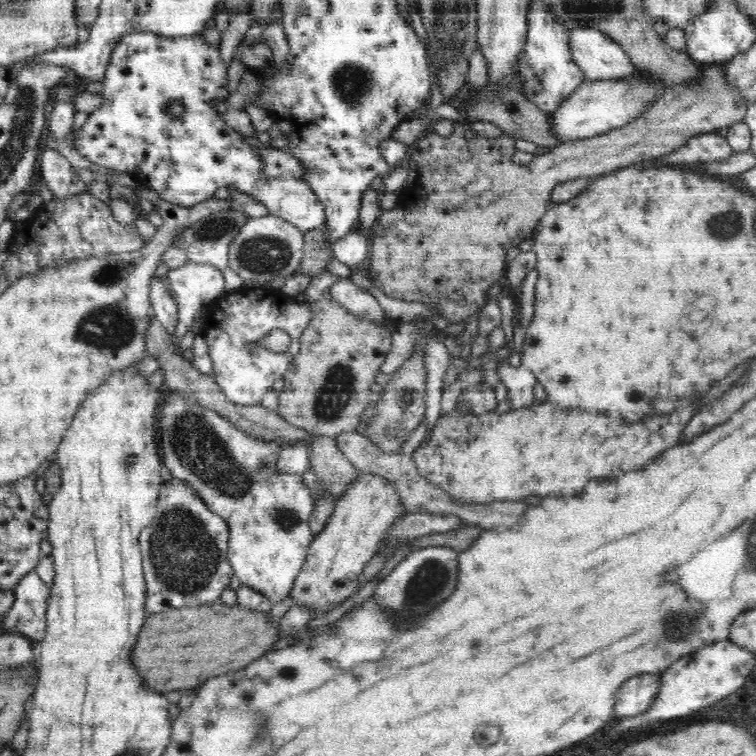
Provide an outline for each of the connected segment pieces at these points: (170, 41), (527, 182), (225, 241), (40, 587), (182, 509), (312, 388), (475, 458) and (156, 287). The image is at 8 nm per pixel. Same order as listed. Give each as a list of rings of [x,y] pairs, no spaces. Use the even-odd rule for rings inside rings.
[[[134,31],[128,36],[124,35],[120,37],[120,42],[126,44],[130,50],[134,50],[134,54],[112,54],[110,63],[103,79],[103,85],[101,89],[101,95],[103,96],[102,104],[99,105],[98,110],[90,113],[83,126],[76,132],[73,147],[80,153],[84,158],[92,161],[98,166],[104,166],[104,168],[112,168],[118,172],[126,172],[134,176],[139,182],[148,182],[148,188],[151,190],[158,190],[158,194],[165,201],[179,205],[180,207],[192,206],[196,204],[204,203],[205,200],[212,199],[212,196],[216,194],[218,188],[228,188],[228,186],[234,186],[238,192],[242,194],[248,194],[252,196],[254,200],[258,200],[260,204],[264,204],[268,208],[268,213],[271,216],[278,217],[279,219],[285,220],[287,223],[293,224],[296,228],[299,228],[303,233],[315,228],[323,228],[326,222],[325,206],[322,201],[317,197],[317,193],[310,188],[310,185],[304,180],[297,178],[274,178],[266,177],[264,175],[265,170],[265,159],[260,153],[256,151],[248,142],[244,141],[243,135],[237,131],[237,129],[231,129],[230,125],[225,123],[224,116],[220,118],[216,114],[216,108],[214,108],[214,100],[228,100],[230,92],[226,90],[226,84],[228,84],[228,64],[226,61],[222,61],[220,58],[220,45],[211,45],[206,39],[202,39],[202,36],[184,36],[178,38],[168,38],[162,35],[154,34],[153,32],[146,32],[144,34],[136,34],[134,38]],[[170,102],[177,102],[184,107],[181,115],[170,115],[166,113],[166,106]]]
[[[704,66],[701,82],[696,86],[676,86],[672,90],[663,90],[638,118],[625,127],[613,129],[592,139],[560,142],[556,148],[536,152],[526,166],[514,161],[506,162],[506,152],[502,154],[498,148],[488,150],[488,138],[474,134],[474,130],[470,130],[466,124],[453,126],[456,132],[446,137],[435,130],[424,133],[411,146],[410,154],[410,160],[418,164],[418,170],[422,174],[416,180],[418,188],[408,186],[405,189],[422,190],[422,204],[414,202],[406,208],[382,210],[380,220],[376,220],[368,234],[372,240],[372,252],[364,272],[372,278],[372,284],[390,298],[404,302],[424,302],[430,308],[438,306],[444,318],[452,324],[470,320],[474,312],[480,312],[484,308],[488,290],[492,290],[490,286],[502,281],[504,268],[508,267],[506,250],[518,247],[530,237],[538,221],[545,216],[550,204],[550,194],[558,184],[576,178],[594,178],[621,168],[633,167],[634,164],[651,162],[680,150],[698,135],[713,134],[720,128],[729,128],[742,121],[748,104],[736,98],[731,87],[724,82],[724,67]]]
[[[229,209],[217,211],[203,219],[202,222],[195,222],[175,235],[171,244],[186,252],[189,262],[194,264],[210,264],[210,266],[224,271],[228,267],[230,245],[239,233],[240,227],[244,226],[248,219],[241,212],[234,212]]]
[[[32,571],[17,584],[17,588],[13,593],[14,604],[4,614],[4,630],[12,632],[12,635],[22,634],[22,636],[34,638],[34,642],[41,641],[46,634],[46,612],[49,603],[50,586],[39,577],[37,571]]]
[[[175,477],[164,483],[156,516],[138,536],[147,588],[143,607],[148,616],[218,600],[235,575],[228,559],[229,538],[229,524],[209,509],[192,485]]]
[[[325,291],[322,299],[316,302],[306,301],[312,311],[312,320],[306,326],[301,336],[301,350],[294,356],[289,371],[284,376],[284,386],[278,392],[276,413],[286,420],[292,427],[309,432],[310,435],[324,436],[336,440],[338,436],[350,434],[368,416],[375,398],[372,395],[372,386],[376,384],[376,375],[381,372],[380,366],[384,364],[392,344],[392,325],[380,326],[358,318],[346,312]]]
[[[460,397],[456,408],[451,412],[444,413],[435,422],[434,428],[430,430],[430,436],[426,438],[426,444],[422,444],[418,449],[412,452],[412,459],[415,462],[418,473],[422,478],[428,480],[432,486],[442,489],[448,496],[456,502],[473,502],[474,504],[490,504],[490,502],[516,502],[522,500],[526,496],[538,496],[548,498],[562,498],[562,496],[574,496],[580,494],[584,486],[592,480],[598,480],[598,483],[604,483],[610,480],[620,478],[626,472],[640,471],[650,460],[654,460],[660,452],[664,452],[666,448],[670,448],[674,442],[680,440],[684,426],[688,424],[688,420],[694,414],[694,408],[686,408],[686,412],[674,412],[674,416],[658,416],[658,420],[646,420],[646,424],[622,424],[622,420],[606,420],[606,416],[590,416],[590,412],[562,412],[556,404],[545,400],[543,403],[537,403],[536,399],[530,405],[530,408],[519,411],[509,411],[507,413],[498,414],[494,412],[484,413],[484,416],[478,416],[473,412],[473,408]]]
[[[153,277],[149,294],[152,316],[172,335],[178,326],[179,312],[177,302],[169,290],[168,280],[163,282],[158,277]]]

